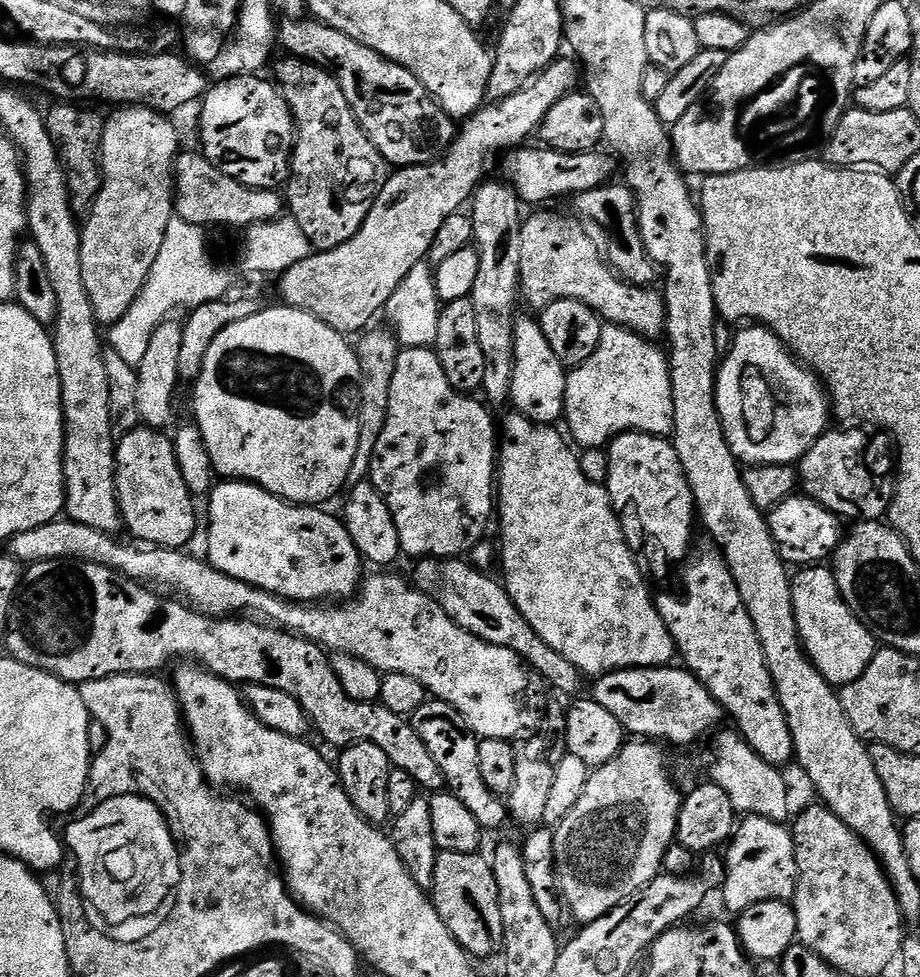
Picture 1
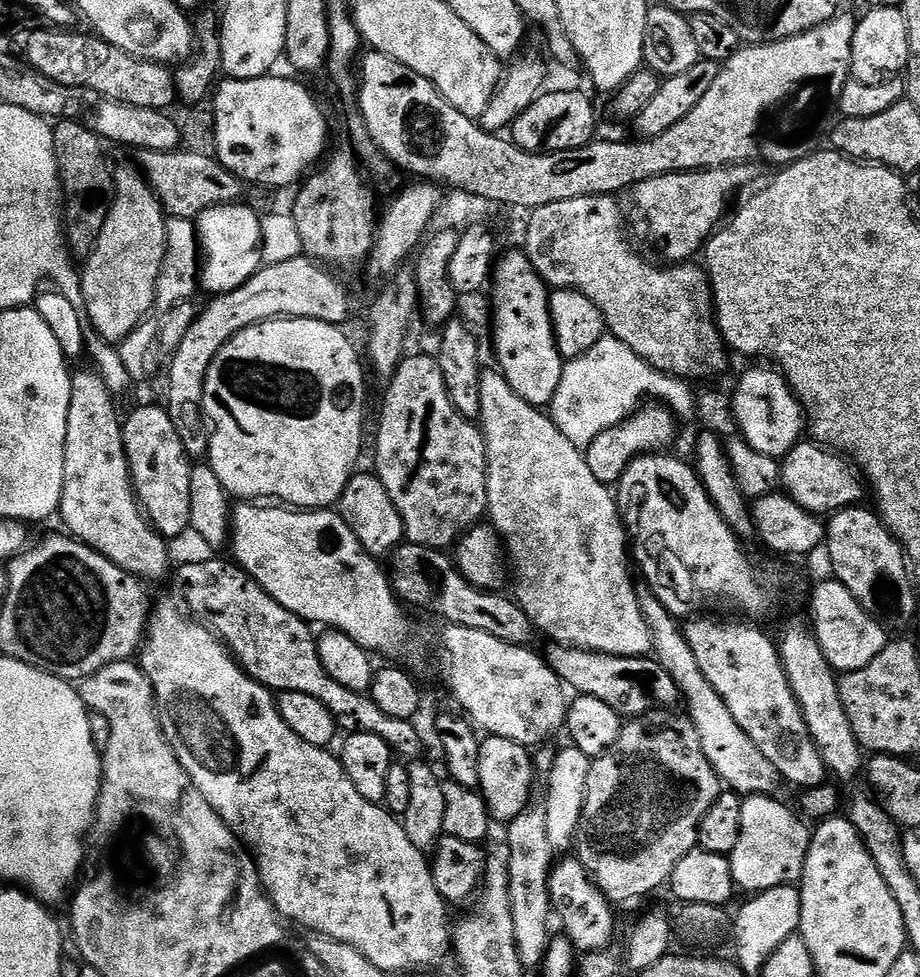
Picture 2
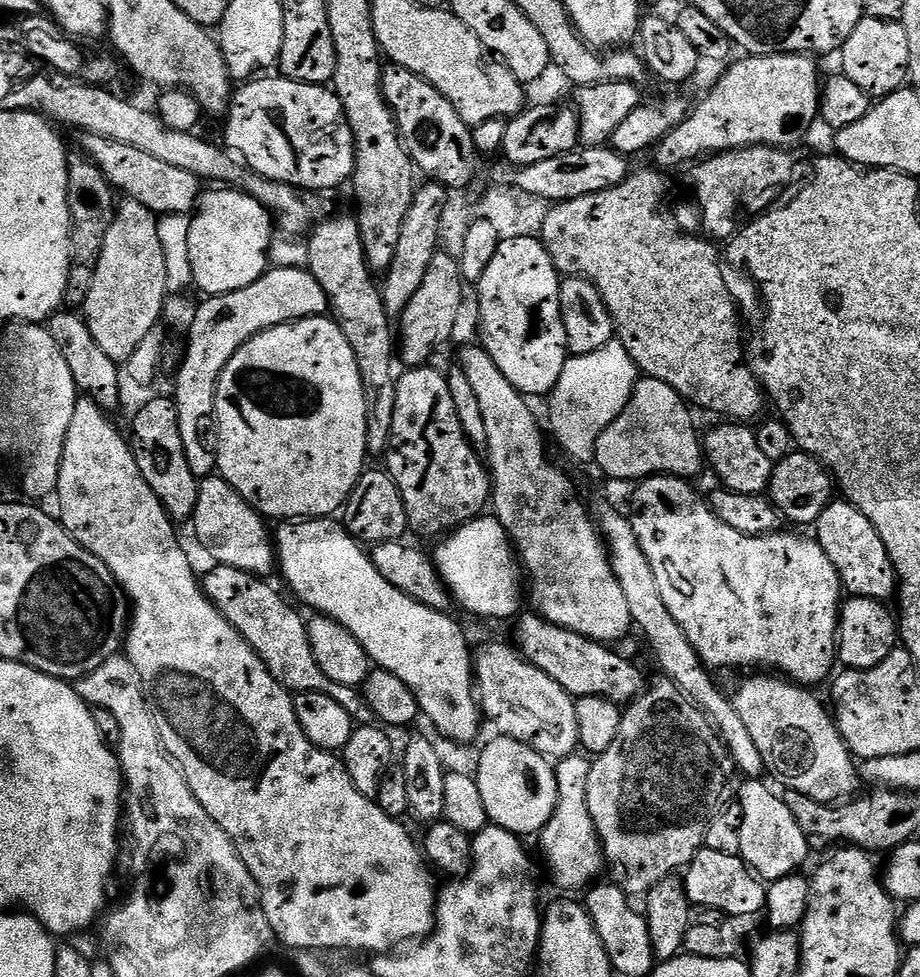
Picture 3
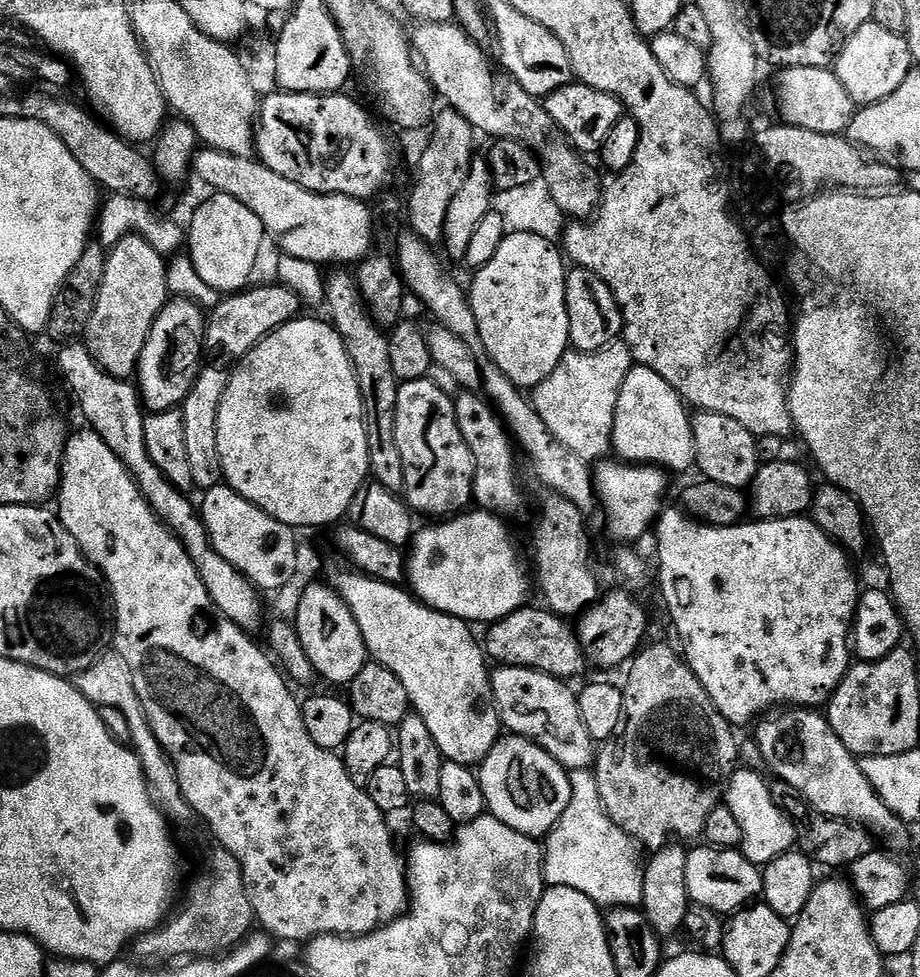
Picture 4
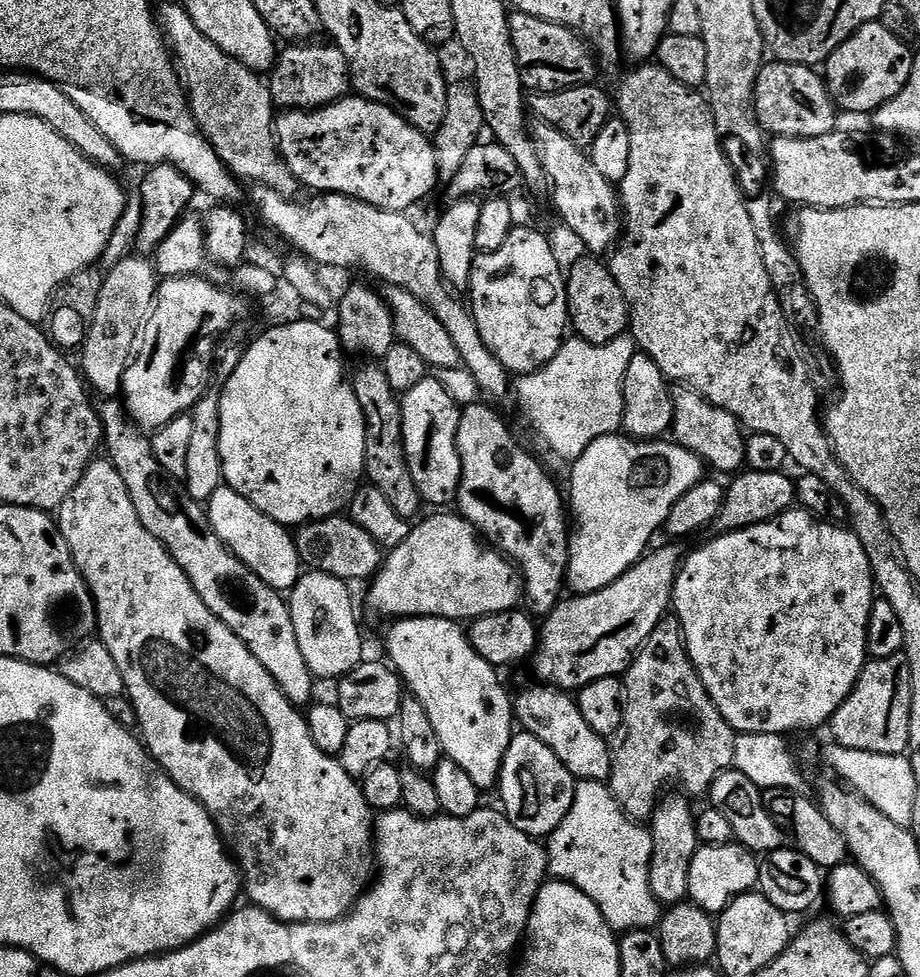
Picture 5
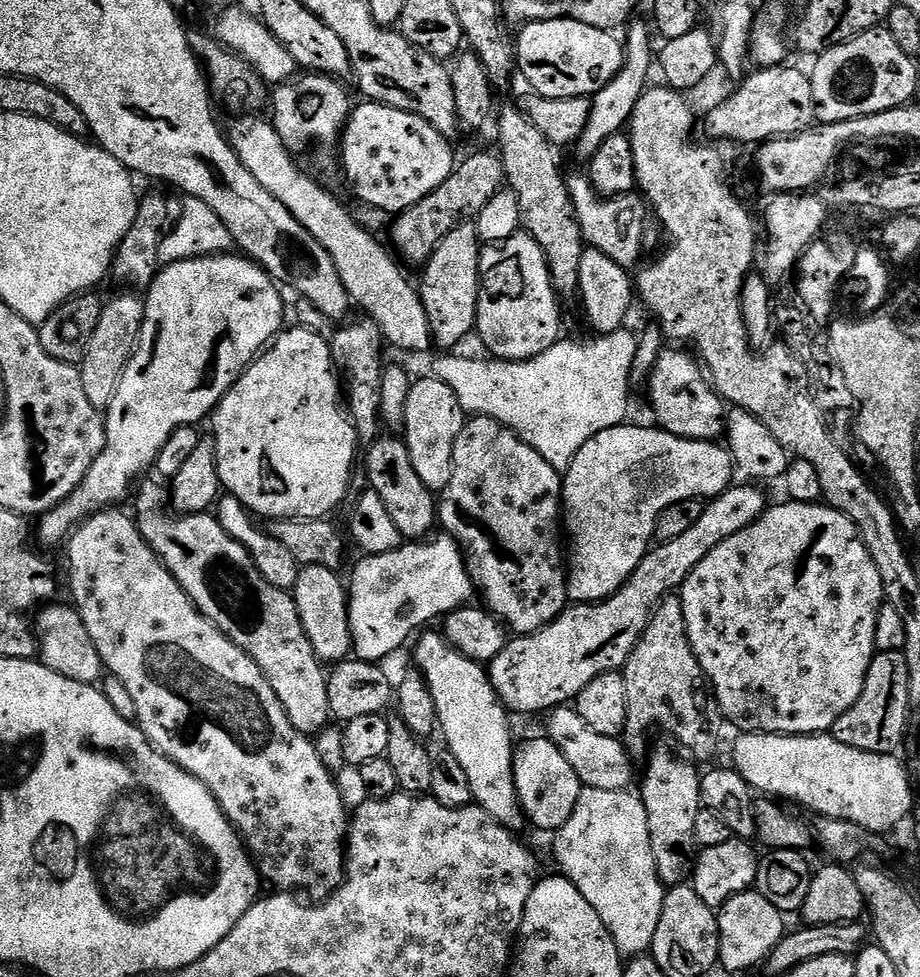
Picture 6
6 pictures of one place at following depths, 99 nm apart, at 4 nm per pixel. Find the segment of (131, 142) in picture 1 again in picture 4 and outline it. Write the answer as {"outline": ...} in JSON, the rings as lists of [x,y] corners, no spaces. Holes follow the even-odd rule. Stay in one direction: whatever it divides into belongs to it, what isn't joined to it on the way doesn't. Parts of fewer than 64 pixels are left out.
{"outline":[[[135,234],[119,237],[111,245],[107,257],[94,310],[82,340],[94,362],[98,362],[106,374],[114,374],[114,378],[119,380],[132,380],[137,375],[146,338],[158,314],[170,299],[167,288],[168,265],[165,257],[160,256],[150,242]]]}

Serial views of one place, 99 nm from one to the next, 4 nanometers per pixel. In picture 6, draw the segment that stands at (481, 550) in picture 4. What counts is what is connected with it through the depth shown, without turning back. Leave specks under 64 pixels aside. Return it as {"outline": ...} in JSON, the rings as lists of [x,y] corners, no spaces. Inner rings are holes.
{"outline":[[[447,534],[432,539],[404,542],[386,554],[364,556],[357,562],[347,603],[352,648],[359,659],[384,662],[428,626],[423,624],[439,621],[471,601],[474,585],[459,544]]]}

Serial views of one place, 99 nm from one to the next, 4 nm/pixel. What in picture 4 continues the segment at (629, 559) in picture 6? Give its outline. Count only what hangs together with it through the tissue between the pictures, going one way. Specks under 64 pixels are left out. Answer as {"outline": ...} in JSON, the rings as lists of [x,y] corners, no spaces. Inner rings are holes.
{"outline":[[[605,458],[595,465],[595,487],[599,507],[604,510],[604,520],[608,528],[620,539],[620,542],[636,542],[644,536],[644,531],[651,529],[665,503],[664,495],[668,492],[669,473],[662,467],[648,463],[625,463],[616,458]]]}

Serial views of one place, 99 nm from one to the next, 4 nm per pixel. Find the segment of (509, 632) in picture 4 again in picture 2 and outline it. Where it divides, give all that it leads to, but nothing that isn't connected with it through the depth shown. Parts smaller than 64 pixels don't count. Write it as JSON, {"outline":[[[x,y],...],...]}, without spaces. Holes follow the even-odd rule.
{"outline":[[[555,642],[547,646],[547,662],[561,684],[571,691],[573,688],[573,693],[598,698],[598,702],[606,702],[606,706],[610,706],[610,710],[614,710],[621,718],[644,716],[647,712],[668,710],[676,706],[676,703],[681,703],[682,697],[678,686],[655,658],[611,656]]]}

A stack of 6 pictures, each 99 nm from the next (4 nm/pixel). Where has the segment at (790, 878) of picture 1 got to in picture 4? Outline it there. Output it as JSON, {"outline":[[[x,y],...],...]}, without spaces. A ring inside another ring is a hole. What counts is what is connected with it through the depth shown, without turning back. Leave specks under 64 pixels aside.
{"outline":[[[737,767],[735,774],[728,780],[726,803],[734,813],[740,831],[739,851],[746,859],[763,866],[774,858],[793,851],[798,844],[798,829],[788,816],[774,802],[769,781],[763,780],[751,767]]]}

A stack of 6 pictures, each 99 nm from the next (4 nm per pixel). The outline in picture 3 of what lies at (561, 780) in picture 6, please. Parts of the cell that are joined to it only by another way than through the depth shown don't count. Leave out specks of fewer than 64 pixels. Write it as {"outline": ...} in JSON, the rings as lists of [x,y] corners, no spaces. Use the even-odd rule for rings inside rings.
{"outline":[[[497,735],[485,747],[481,747],[480,761],[475,774],[476,785],[482,792],[489,821],[497,828],[505,828],[521,838],[539,834],[552,817],[558,798],[558,782],[555,767],[549,757],[536,752],[520,740]]]}

